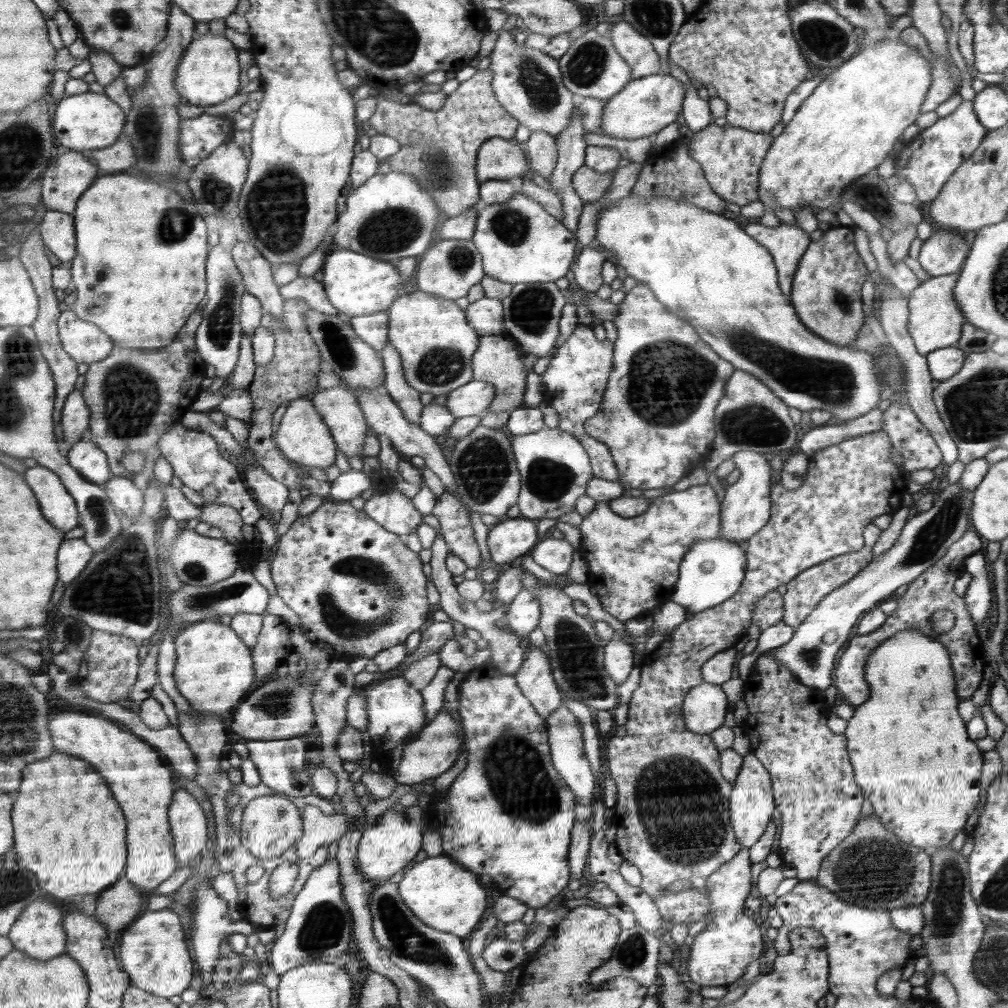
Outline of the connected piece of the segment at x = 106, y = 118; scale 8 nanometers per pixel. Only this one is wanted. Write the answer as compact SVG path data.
M87 92L64 98L54 110L55 137L58 144L75 150L101 150L113 146L124 136L127 115L119 100L110 99L107 94Z

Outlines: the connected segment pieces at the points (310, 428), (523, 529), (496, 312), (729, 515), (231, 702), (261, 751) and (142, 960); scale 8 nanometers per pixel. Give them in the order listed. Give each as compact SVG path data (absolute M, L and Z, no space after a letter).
M310 398L292 400L288 404L276 432L276 444L279 444L280 450L290 460L307 468L327 469L334 464L336 458L336 443L331 429Z
M522 516L501 519L490 527L487 534L490 549L488 562L495 566L506 566L506 562L526 554L536 544L536 538L536 524L532 519Z
M485 296L476 302L471 302L467 308L467 315L476 332L485 335L504 333L503 304L499 298Z
M755 450L736 452L731 459L735 461L735 468L740 470L740 478L726 488L722 502L722 537L734 543L748 542L748 539L758 534L770 522L768 518L771 518L773 506L770 494L772 470L768 460Z
M213 621L192 624L176 638L178 666L176 680L182 695L204 713L228 714L236 711L254 684L254 669L248 646L236 630Z
M302 738L282 740L252 740L245 742L249 750L249 758L254 761L260 774L262 784L275 790L276 794L287 796L308 796L313 794L310 776L306 774L304 766L304 754L306 754L306 744Z
M174 910L148 912L124 932L120 934L122 941L120 956L134 985L166 998L180 996L191 988L198 972L187 930L178 912L176 914Z

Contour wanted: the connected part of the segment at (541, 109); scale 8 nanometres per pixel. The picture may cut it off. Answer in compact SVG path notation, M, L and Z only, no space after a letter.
M510 31L498 34L494 48L489 54L488 70L494 74L493 87L499 104L508 114L527 126L530 133L546 132L551 138L560 137L571 126L578 98L563 84L559 60L526 44L518 45Z

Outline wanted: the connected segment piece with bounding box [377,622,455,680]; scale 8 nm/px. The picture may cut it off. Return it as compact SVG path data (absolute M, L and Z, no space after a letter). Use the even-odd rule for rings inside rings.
M434 622L430 624L424 633L422 633L420 644L414 650L414 653L406 655L406 658L397 666L398 669L389 671L377 676L377 679L390 679L394 677L402 677L405 670L410 668L412 662L428 656L428 654L436 653L440 650L440 647L448 641L448 639L455 637L453 633L453 627L450 622Z

